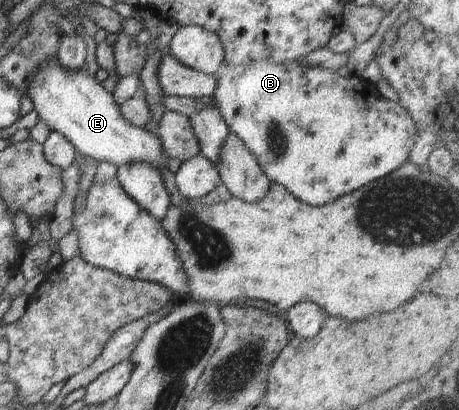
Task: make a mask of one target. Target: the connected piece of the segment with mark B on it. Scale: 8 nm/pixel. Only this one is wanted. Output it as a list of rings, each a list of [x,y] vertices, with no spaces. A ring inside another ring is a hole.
[[[256,59],[248,64],[241,64],[233,67],[224,64],[216,76],[216,88],[212,98],[219,108],[222,118],[228,125],[229,132],[233,132],[245,145],[246,148],[256,157],[258,164],[264,171],[264,174],[275,183],[281,184],[287,188],[298,200],[314,206],[328,204],[344,194],[350,194],[358,190],[360,186],[378,180],[383,176],[389,175],[397,168],[400,168],[409,160],[410,151],[415,143],[416,134],[418,133],[415,120],[412,120],[410,113],[397,102],[390,102],[389,99],[382,97],[375,83],[371,83],[361,76],[352,76],[345,74],[343,71],[333,71],[325,68],[316,68],[306,63],[298,61],[286,61],[277,63],[272,59]]]

